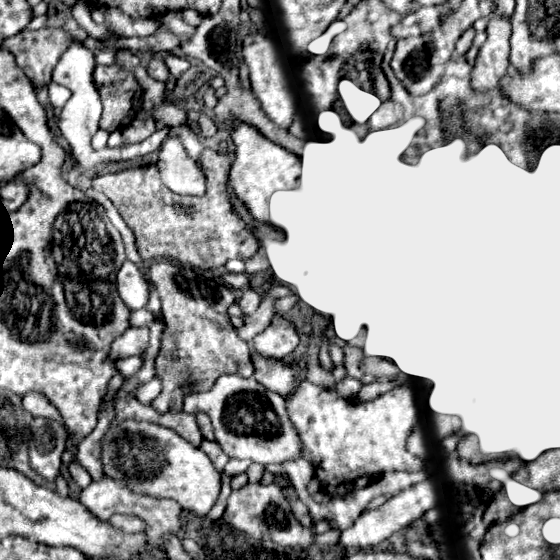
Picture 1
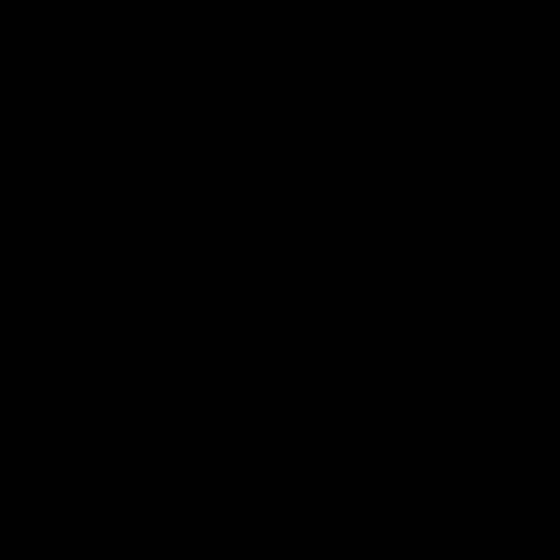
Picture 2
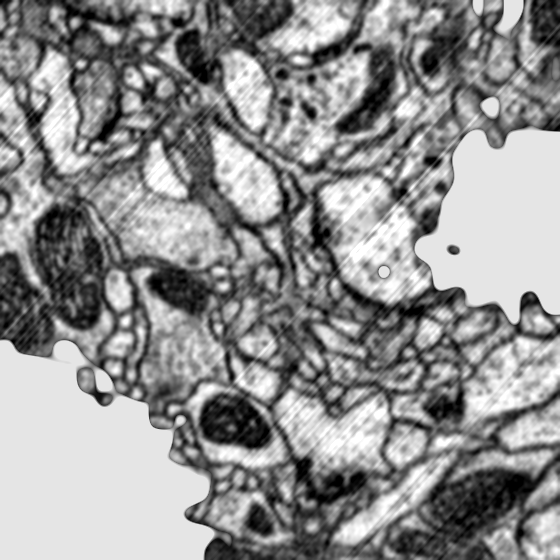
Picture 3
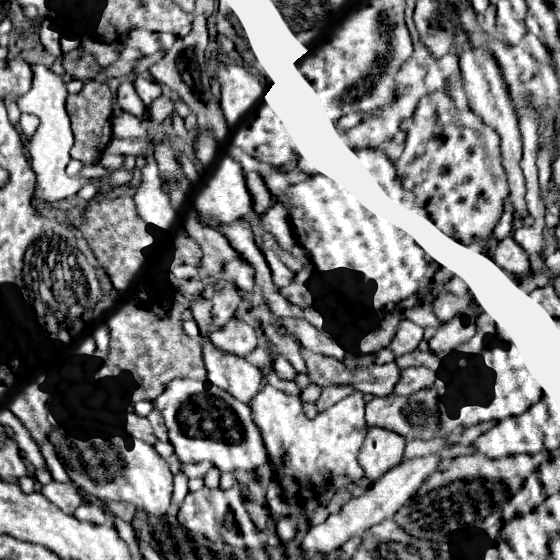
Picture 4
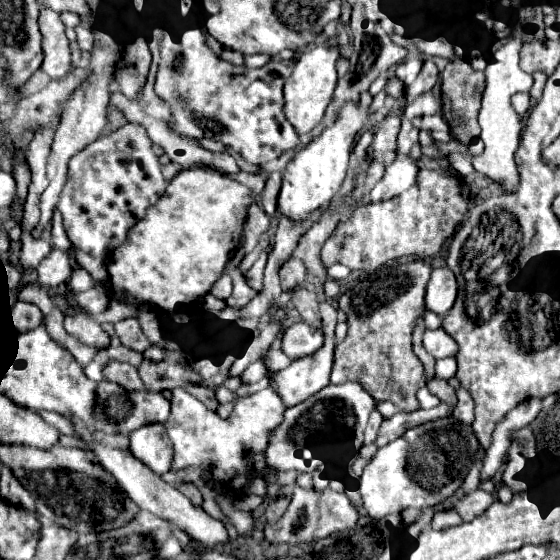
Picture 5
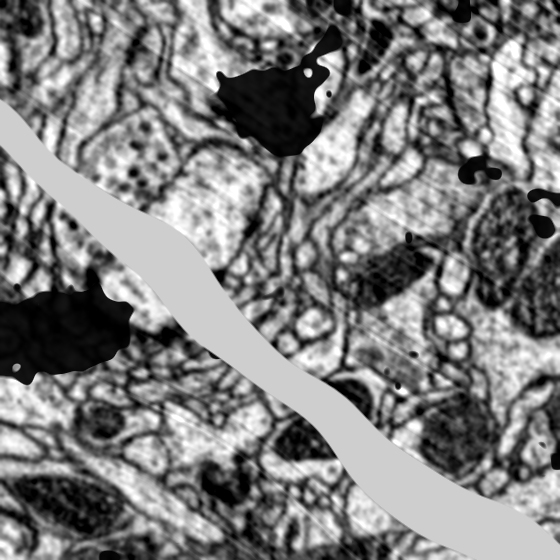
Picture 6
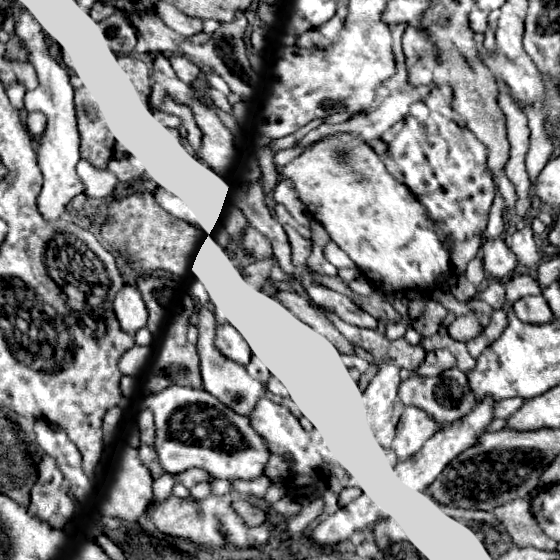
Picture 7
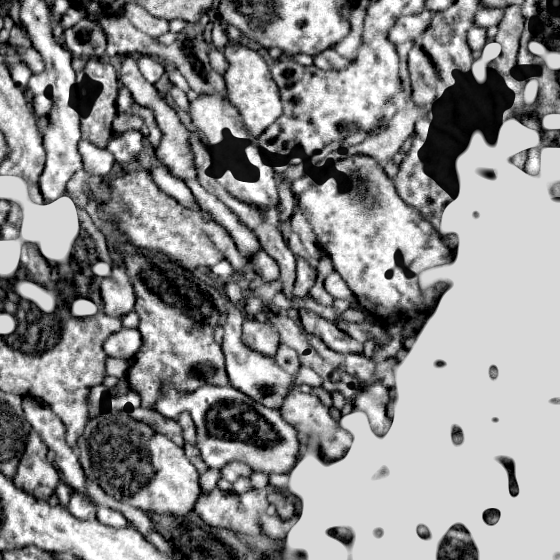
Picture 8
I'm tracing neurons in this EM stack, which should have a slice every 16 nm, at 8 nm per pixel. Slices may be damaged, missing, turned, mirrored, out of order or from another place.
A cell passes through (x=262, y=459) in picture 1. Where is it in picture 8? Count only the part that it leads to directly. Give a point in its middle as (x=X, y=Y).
(x=230, y=426)

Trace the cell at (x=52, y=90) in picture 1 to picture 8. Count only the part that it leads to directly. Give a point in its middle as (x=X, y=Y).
(x=41, y=104)

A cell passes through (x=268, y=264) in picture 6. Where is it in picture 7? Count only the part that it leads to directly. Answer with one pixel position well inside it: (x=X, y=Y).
(x=303, y=247)

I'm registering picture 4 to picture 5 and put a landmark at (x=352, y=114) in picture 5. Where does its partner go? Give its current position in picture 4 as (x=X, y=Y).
(x=204, y=140)

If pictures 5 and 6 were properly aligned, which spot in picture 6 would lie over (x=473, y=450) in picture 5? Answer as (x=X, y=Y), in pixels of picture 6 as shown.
(x=489, y=429)

